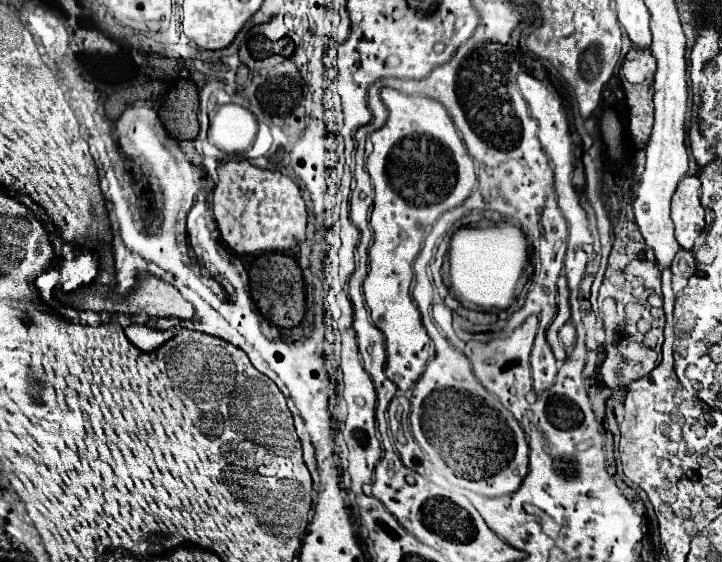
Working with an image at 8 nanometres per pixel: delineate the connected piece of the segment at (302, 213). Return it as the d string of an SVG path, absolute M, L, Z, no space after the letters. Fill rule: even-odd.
M231 160L217 168L219 182L213 190L213 216L221 238L237 254L285 252L305 240L307 208L299 186L281 172L261 170L247 160Z

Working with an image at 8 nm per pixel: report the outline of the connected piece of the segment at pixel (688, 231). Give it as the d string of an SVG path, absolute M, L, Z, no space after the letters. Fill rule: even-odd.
M685 176L675 194L671 206L671 218L675 222L675 238L681 248L691 250L697 236L705 226L705 210L701 204L699 176Z

